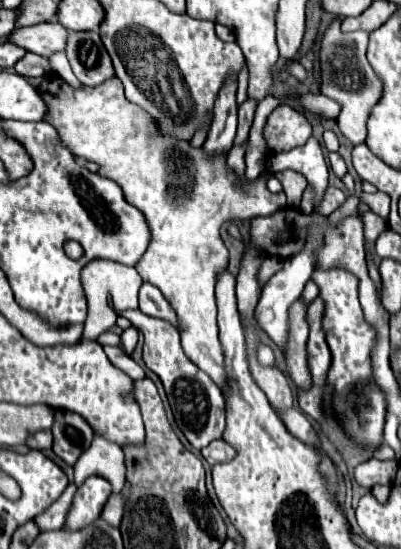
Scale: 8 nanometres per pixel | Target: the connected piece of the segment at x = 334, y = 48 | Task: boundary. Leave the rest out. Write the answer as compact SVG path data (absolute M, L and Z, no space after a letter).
M335 21L325 37L323 37L323 47L321 47L321 93L339 101L343 105L339 113L339 129L343 135L353 143L363 143L367 137L365 121L369 117L369 109L381 99L381 81L377 81L365 53L369 45L369 33L365 31L355 31L355 33L341 33L339 21Z

